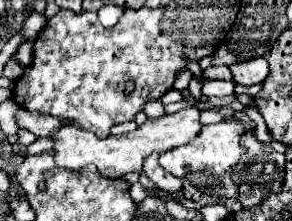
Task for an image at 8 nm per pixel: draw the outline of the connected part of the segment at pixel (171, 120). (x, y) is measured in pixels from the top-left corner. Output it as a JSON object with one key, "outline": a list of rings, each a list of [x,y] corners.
{"outline":[[[186,107],[174,115],[164,115],[160,119],[148,119],[144,125],[126,135],[110,135],[106,139],[98,139],[94,133],[88,133],[78,127],[60,127],[54,137],[54,161],[58,167],[80,169],[84,165],[94,163],[104,177],[124,177],[127,173],[142,173],[145,158],[152,153],[165,153],[180,145],[190,143],[200,133],[200,107]]]}

